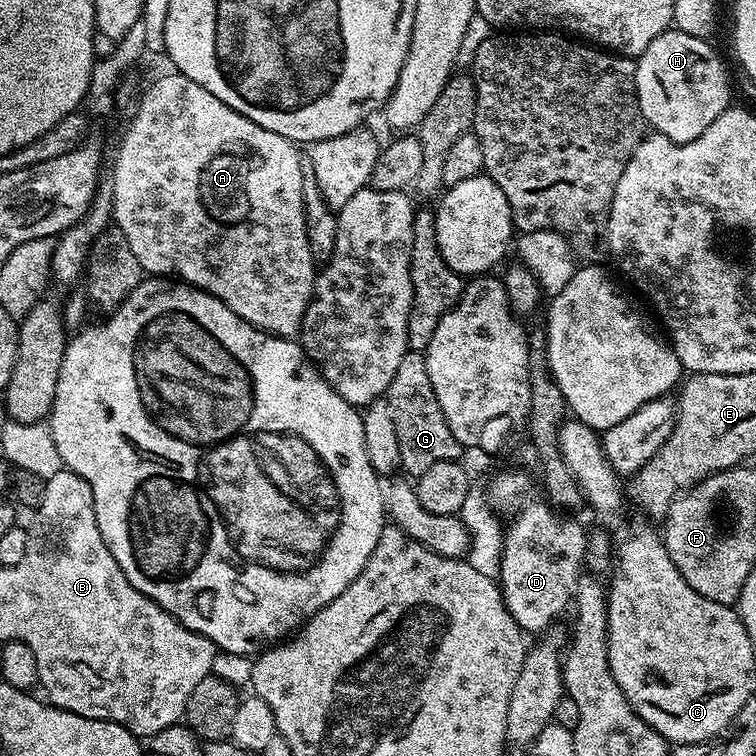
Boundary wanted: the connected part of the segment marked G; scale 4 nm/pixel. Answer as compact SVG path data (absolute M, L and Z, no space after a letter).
M408 351L398 366L398 374L394 374L394 382L390 382L386 399L390 402L390 411L394 414L394 427L398 434L398 454L400 467L409 477L415 478L426 474L434 462L461 459L462 445L454 438L450 426L446 426L446 414L442 414L442 406L438 406L438 398L434 394L434 386L430 386L430 374L426 374L426 362L423 352Z

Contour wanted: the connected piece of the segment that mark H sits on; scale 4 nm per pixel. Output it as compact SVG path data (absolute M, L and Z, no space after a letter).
M669 30L658 34L636 60L636 93L645 121L659 135L674 142L690 142L730 107L728 72L713 45L685 32Z

